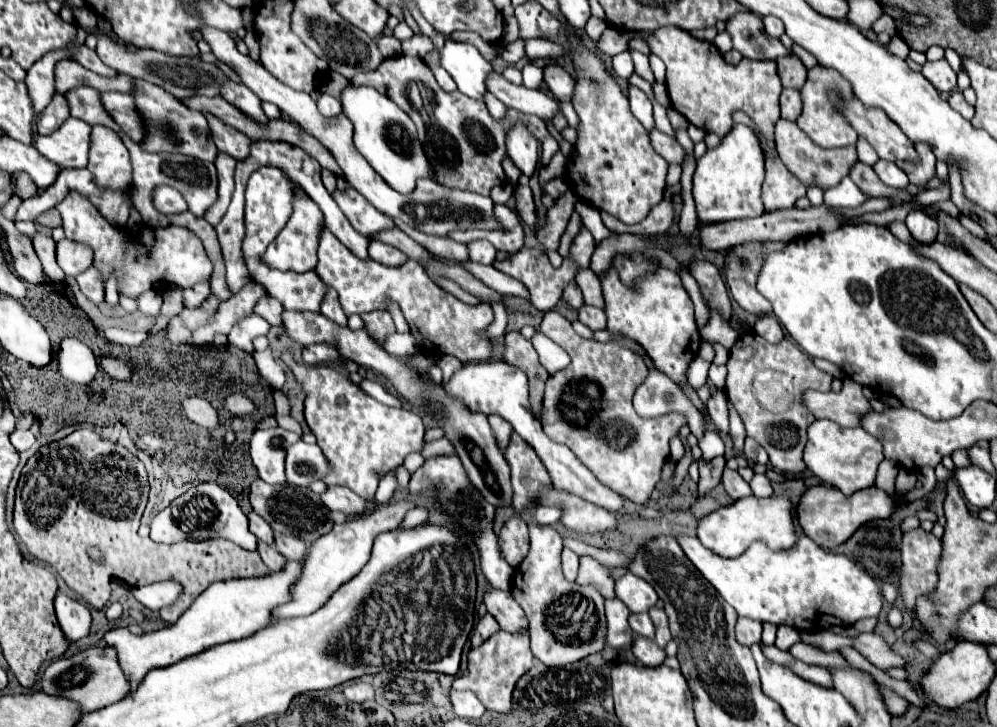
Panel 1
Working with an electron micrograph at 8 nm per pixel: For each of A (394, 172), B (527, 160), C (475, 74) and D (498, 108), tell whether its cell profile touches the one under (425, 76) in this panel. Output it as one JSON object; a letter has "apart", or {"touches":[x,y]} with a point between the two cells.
{"A":{"touches":[407,115]},"B":{"touches":[528,130]},"C":{"touches":[469,96]},"D":{"touches":[491,115]}}

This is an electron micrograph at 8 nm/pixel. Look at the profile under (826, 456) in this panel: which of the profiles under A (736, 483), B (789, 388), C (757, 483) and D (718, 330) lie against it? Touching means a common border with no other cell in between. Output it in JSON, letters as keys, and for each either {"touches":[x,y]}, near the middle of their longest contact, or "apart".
{"A":"apart","B":{"touches":[805,446]},"C":"apart","D":"apart"}

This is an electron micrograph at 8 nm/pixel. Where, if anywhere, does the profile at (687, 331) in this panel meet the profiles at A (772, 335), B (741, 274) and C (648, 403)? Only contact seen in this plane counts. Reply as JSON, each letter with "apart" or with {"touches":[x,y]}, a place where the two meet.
{"A":"apart","B":"apart","C":{"touches":[667,375]}}

